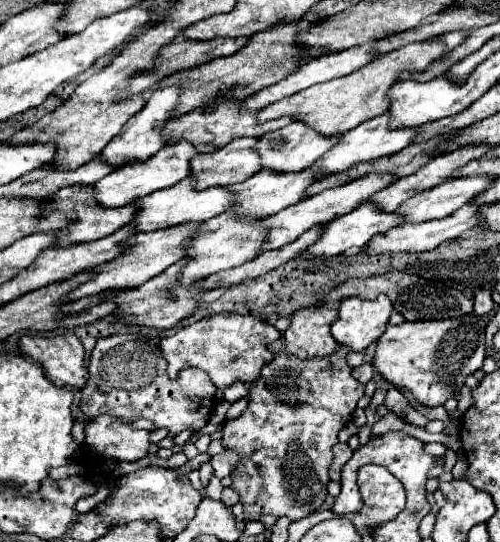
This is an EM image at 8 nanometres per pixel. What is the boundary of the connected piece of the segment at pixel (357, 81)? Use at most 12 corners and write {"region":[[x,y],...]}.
{"region":[[467,32],[407,44],[269,104],[321,136],[385,114],[401,72],[423,72]]}

